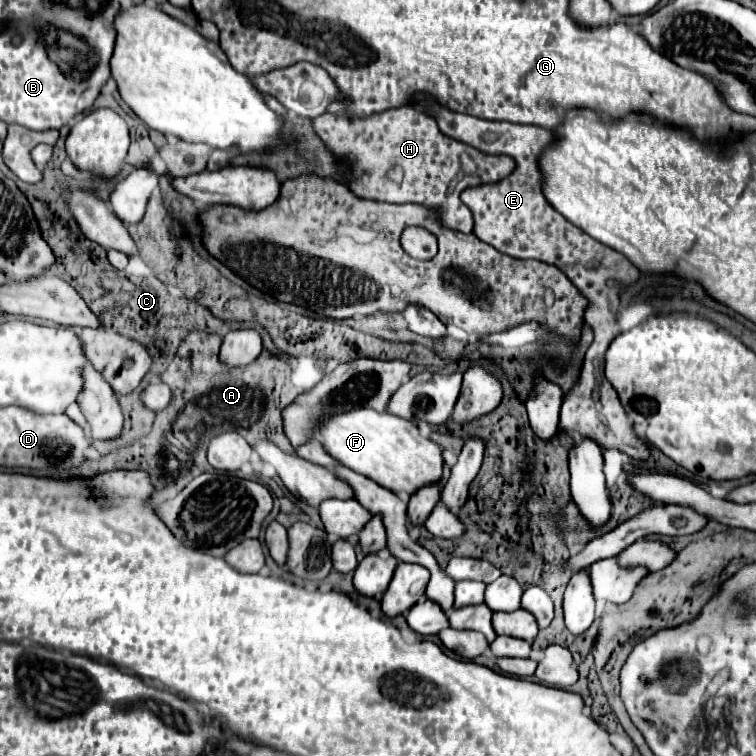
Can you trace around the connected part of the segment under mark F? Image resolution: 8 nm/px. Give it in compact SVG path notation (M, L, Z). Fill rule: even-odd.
M356 408L346 414L334 414L322 422L316 430L316 438L334 460L384 488L394 490L406 504L420 486L428 486L428 482L440 482L440 478L444 478L440 446L430 438L420 436L418 428L410 420L388 412Z

